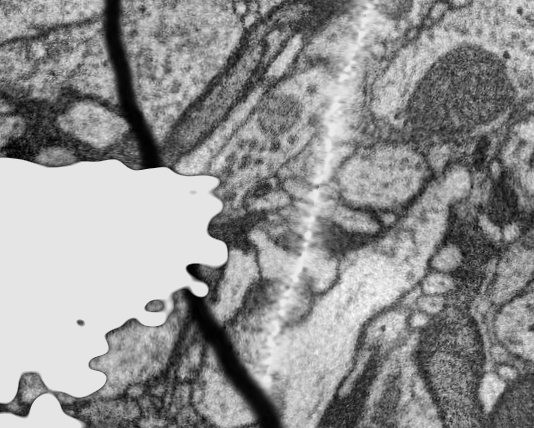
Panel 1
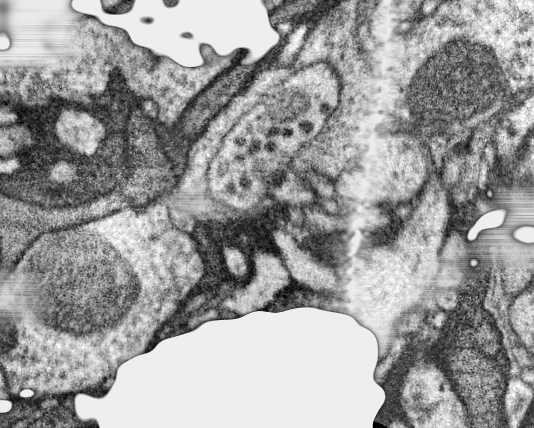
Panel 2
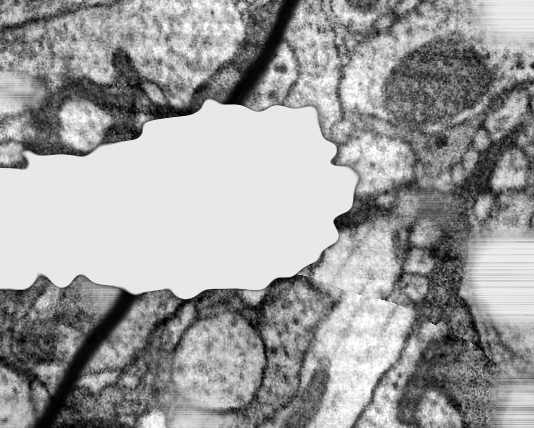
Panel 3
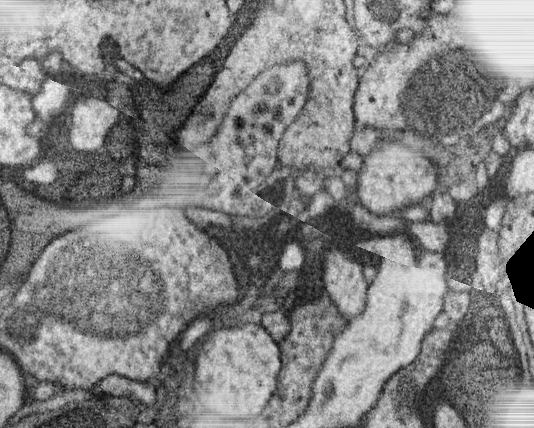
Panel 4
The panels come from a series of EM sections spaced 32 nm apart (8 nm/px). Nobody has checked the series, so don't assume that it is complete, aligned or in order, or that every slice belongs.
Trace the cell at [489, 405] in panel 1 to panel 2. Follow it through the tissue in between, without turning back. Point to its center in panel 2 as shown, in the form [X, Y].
[518, 398]

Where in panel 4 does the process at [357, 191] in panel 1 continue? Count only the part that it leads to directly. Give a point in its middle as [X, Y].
[394, 176]

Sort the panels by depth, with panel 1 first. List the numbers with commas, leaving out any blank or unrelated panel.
1, 2, 3, 4

